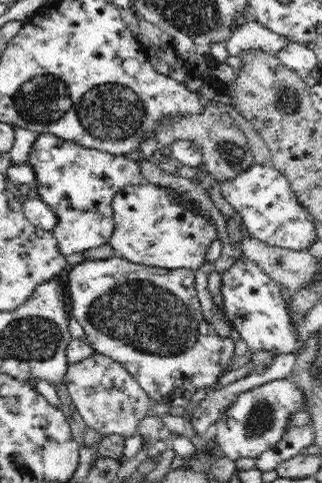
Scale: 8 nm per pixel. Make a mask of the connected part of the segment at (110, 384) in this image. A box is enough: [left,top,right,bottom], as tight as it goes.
[65,352,153,436]

